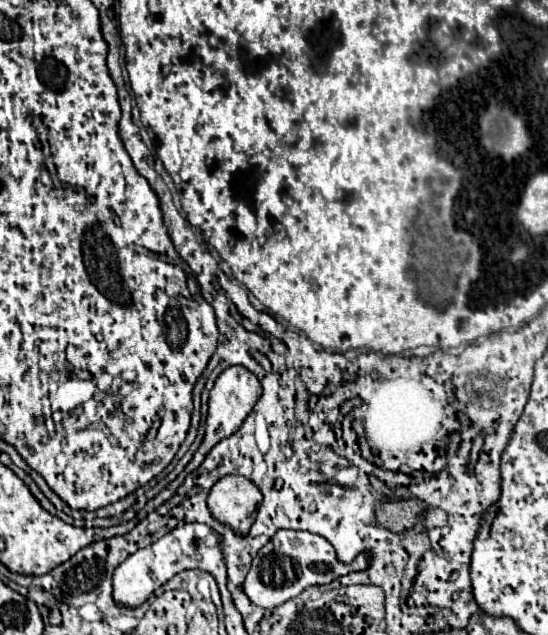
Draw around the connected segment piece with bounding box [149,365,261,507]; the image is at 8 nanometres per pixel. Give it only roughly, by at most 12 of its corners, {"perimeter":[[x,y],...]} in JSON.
{"perimeter":[[229,367],[209,393],[201,447],[151,507],[171,499],[221,439],[239,431],[261,395],[245,367]]}

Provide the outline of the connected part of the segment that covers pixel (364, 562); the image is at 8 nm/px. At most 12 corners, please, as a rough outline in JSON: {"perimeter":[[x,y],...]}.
{"perimeter":[[277,531],[245,579],[247,597],[277,607],[311,585],[369,567],[341,563],[309,531]]}

